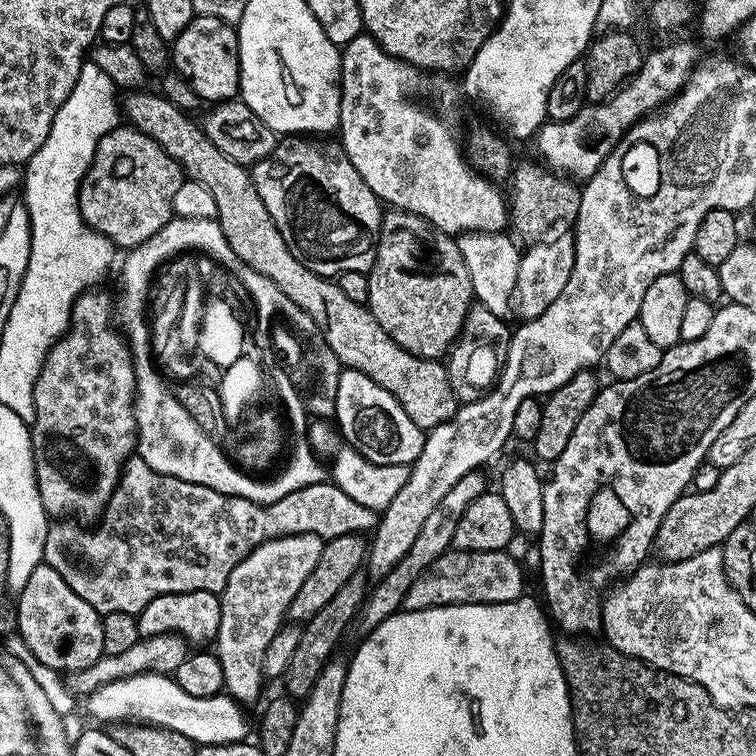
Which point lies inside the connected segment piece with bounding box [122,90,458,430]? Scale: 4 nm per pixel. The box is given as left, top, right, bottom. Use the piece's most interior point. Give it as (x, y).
(422, 387)

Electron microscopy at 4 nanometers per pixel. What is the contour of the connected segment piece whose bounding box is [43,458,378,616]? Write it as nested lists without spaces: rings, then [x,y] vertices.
[[[133,458],[124,465],[124,472],[120,475],[118,486],[110,498],[104,515],[100,517],[98,523],[93,527],[97,527],[93,532],[87,532],[84,529],[87,527],[81,526],[76,522],[56,522],[49,527],[48,533],[46,534],[43,563],[48,564],[54,570],[58,570],[58,574],[62,574],[62,578],[66,578],[66,586],[70,586],[70,590],[74,590],[74,594],[78,594],[78,598],[90,602],[90,606],[94,606],[96,612],[101,614],[106,612],[125,612],[131,616],[136,616],[147,604],[154,602],[154,598],[158,598],[162,594],[193,592],[194,590],[214,592],[217,594],[223,592],[226,582],[234,570],[234,566],[238,566],[238,562],[242,562],[242,558],[249,556],[265,540],[273,540],[274,538],[282,538],[283,536],[318,534],[327,542],[338,538],[342,534],[354,534],[355,532],[361,534],[371,533],[375,529],[377,519],[378,514],[374,509],[370,506],[361,506],[359,502],[354,502],[354,498],[350,498],[350,494],[345,494],[340,489],[340,485],[335,482],[321,482],[319,484],[311,484],[310,486],[302,486],[302,490],[294,490],[294,494],[286,494],[286,498],[278,498],[278,502],[259,504],[241,496],[228,496],[225,492],[219,492],[210,486],[202,486],[194,482],[186,482],[182,478],[167,476],[151,468],[144,460]]]

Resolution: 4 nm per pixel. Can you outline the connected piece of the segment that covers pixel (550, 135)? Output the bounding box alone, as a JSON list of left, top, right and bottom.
[534,40,702,182]

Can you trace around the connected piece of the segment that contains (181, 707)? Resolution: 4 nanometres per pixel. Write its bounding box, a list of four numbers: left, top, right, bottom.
[86,672,249,746]

